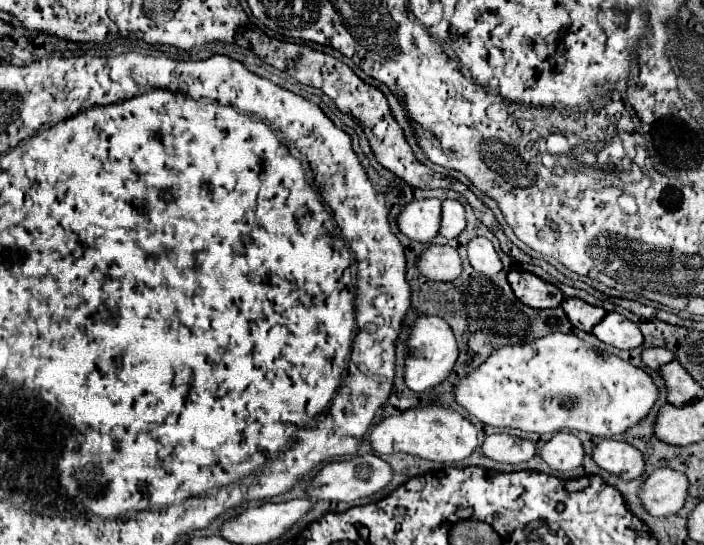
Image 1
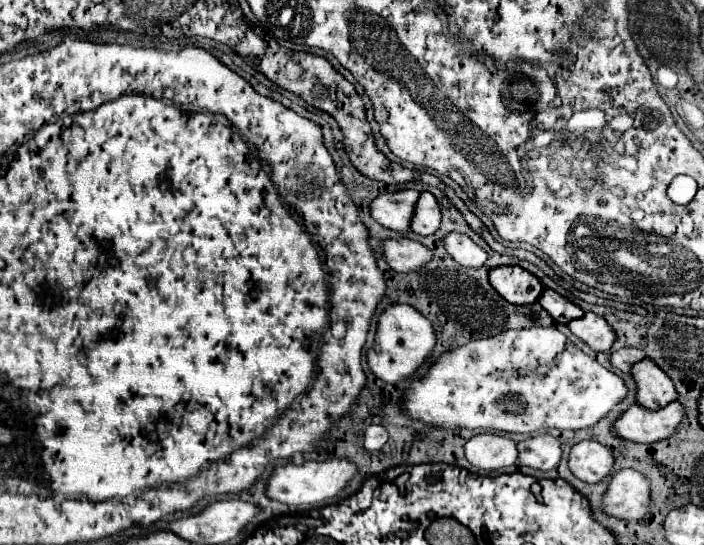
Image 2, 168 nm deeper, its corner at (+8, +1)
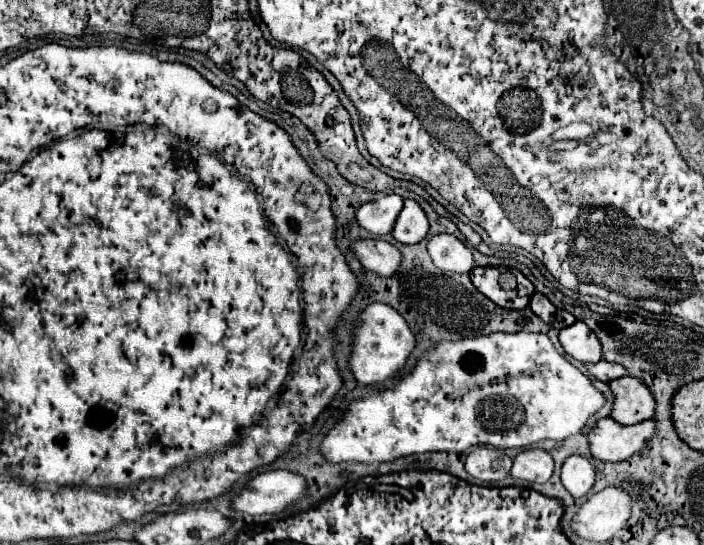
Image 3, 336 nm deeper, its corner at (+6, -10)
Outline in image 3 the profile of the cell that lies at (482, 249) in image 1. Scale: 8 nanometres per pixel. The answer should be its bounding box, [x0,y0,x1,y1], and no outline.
[428,234,474,274]

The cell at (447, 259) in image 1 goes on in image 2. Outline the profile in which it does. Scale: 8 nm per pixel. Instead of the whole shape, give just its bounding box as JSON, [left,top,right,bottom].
[382,237,432,273]

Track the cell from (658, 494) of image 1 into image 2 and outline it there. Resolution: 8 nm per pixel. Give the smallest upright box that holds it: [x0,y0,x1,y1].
[602,469,650,521]

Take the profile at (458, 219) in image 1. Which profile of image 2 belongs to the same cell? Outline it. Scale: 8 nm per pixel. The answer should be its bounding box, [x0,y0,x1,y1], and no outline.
[410,191,440,235]

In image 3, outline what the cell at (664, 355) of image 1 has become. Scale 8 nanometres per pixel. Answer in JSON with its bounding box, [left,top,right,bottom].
[588,360,628,382]

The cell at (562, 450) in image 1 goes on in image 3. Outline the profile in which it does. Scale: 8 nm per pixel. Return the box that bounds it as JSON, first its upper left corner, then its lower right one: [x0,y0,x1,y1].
[510,448,554,482]

